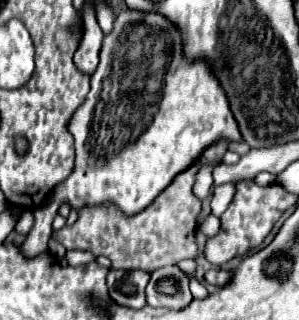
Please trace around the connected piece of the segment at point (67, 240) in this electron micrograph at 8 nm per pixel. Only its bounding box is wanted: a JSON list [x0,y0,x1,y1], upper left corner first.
[52,140,230,272]

